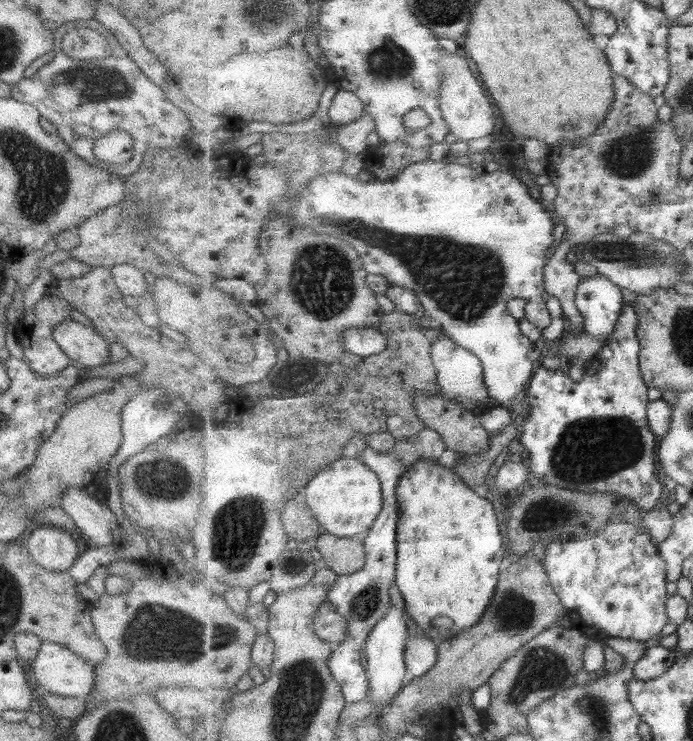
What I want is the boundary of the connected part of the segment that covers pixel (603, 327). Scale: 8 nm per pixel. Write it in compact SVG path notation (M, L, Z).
M603 275L582 279L576 304L585 318L585 332L599 341L608 341L627 305L622 287Z

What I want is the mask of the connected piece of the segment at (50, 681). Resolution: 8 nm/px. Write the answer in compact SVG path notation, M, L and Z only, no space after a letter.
M47 640L40 642L31 664L41 690L66 697L86 697L91 692L94 668L63 645Z

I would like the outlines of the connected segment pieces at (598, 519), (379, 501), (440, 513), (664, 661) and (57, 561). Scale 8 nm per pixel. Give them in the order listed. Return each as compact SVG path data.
M534 484L529 490L522 491L519 498L515 498L509 506L511 520L509 522L508 537L513 558L531 556L533 545L548 546L555 540L566 540L574 536L581 527L588 530L602 530L617 521L627 521L639 525L644 532L649 532L652 542L660 546L666 542L673 533L673 515L667 508L667 503L657 502L655 508L643 510L631 500L623 496L615 496L611 492L591 492L581 494L573 490L565 490L553 484Z
M348 452L309 482L303 492L304 501L313 509L326 533L340 538L365 538L370 534L379 514L383 512L384 496L379 475L363 460Z
M449 458L438 462L417 460L399 478L397 488L398 566L396 584L405 601L408 615L424 634L436 642L470 629L482 619L495 597L504 561L503 538L495 507L478 496L463 478L449 467Z
M663 645L647 648L643 658L635 664L635 675L641 681L651 681L664 676L677 661L675 650Z
M41 524L32 531L26 548L36 564L52 572L68 571L78 553L69 532L51 524Z

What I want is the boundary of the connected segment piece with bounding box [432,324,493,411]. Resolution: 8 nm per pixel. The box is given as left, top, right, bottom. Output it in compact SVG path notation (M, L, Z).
M433 324L442 332L442 336L433 344L432 358L434 359L435 368L438 374L439 386L443 390L443 396L447 399L459 402L461 398L471 398L479 404L479 411L481 411L481 404L485 407L493 402L490 400L489 389L485 384L484 366L481 359L473 352L464 349L457 345L451 336L441 326Z

